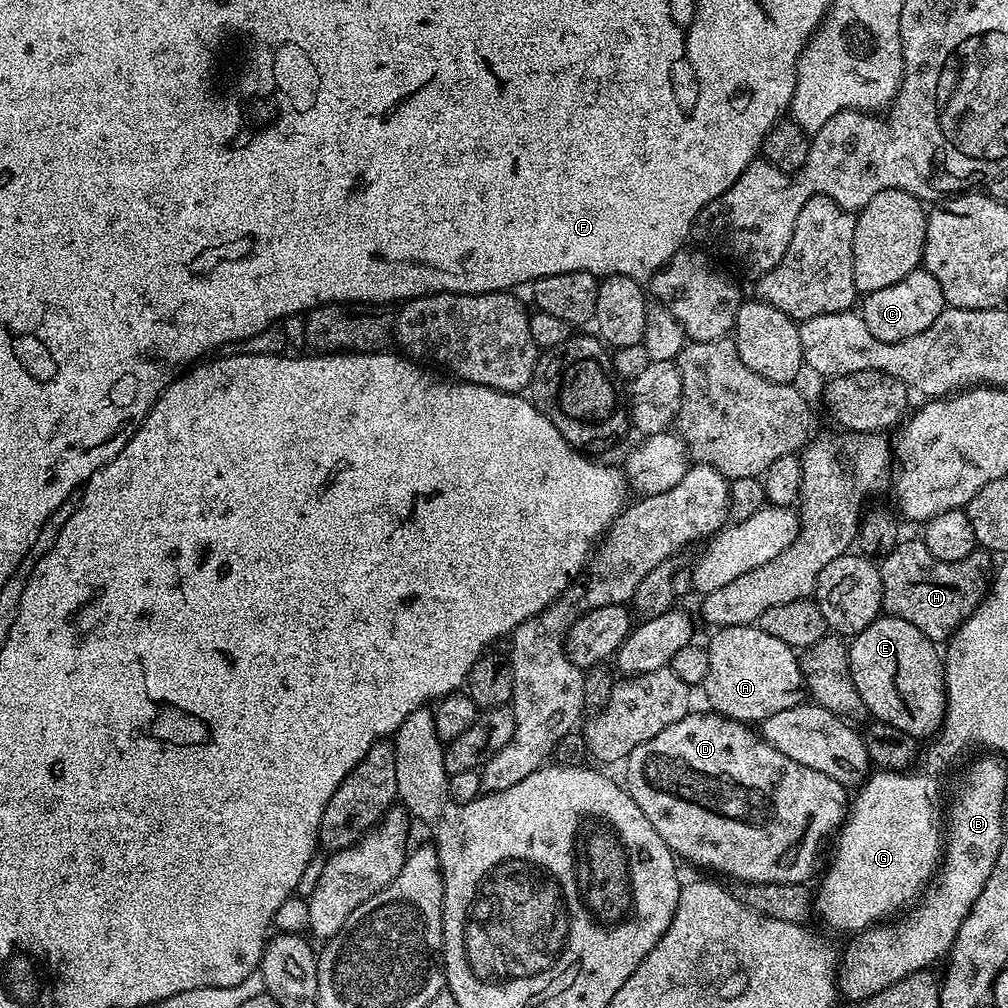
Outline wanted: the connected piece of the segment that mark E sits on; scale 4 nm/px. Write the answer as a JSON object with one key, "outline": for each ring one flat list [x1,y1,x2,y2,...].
{"outline":[[881,614,876,617,876,621,870,626,866,626,866,630,856,633,851,637,848,644,848,673,850,678,854,682,854,690,858,690,858,694,862,698,864,708,866,712,872,715,873,721,881,720,886,722,890,726,898,726,898,730,902,730,906,734,915,736,917,738,932,738,940,731,940,725,944,722,944,712,948,708,948,695,946,694,946,682,944,681,944,661,941,653,936,653,937,645,930,638,926,638,926,634,922,634,922,630,918,630,918,626,910,626,910,622,906,622,902,618,897,616,889,616,887,614]]}

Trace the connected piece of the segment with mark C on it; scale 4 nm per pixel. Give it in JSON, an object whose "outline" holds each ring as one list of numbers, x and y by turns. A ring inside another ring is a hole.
{"outline":[[923,270,906,274,906,278,902,278,902,282,894,282,894,286,867,293,863,300,862,315,866,326,870,326,870,334,882,342,902,342,902,338,922,334,922,330,926,330,926,326,930,326,930,322,934,322,946,307,938,278]]}

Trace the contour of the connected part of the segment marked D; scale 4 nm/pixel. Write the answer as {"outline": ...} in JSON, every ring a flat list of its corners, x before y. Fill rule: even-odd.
{"outline":[[693,710,689,712,686,718,674,722,674,726,666,726,662,734,654,734,650,742,642,742,642,746,634,746,634,750,629,754,624,768,624,780,628,793,638,802,642,814,658,830,662,842,677,857,689,860,692,864,697,864,700,868,713,868,716,872,721,872,724,876,733,876,731,879,745,884,765,884,766,882,778,882,779,884,802,884,807,885,808,879,812,875,815,877,816,863,820,860,820,847,824,844,824,839,831,837,839,829,840,825,845,823,848,809,850,807,850,792,845,785,838,783,834,778,826,774,818,774,818,770,810,770,810,766,798,766,794,758,786,758,770,742,761,738,759,731,752,732,747,723,739,720,729,720,727,716,720,715,719,712,711,710]]}

